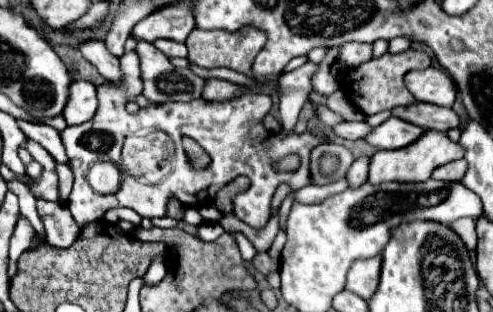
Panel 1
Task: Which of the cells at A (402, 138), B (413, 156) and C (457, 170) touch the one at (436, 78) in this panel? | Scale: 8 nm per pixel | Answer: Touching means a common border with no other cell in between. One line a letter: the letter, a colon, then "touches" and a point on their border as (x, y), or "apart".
A: apart
B: apart
C: apart

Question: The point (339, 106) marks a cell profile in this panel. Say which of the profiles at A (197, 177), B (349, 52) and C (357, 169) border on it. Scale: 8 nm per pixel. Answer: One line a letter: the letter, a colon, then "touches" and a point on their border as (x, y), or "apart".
A: touches (308, 95)
B: apart
C: apart

